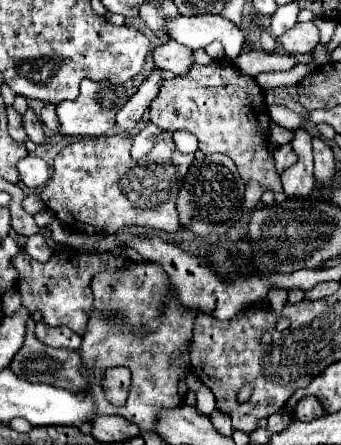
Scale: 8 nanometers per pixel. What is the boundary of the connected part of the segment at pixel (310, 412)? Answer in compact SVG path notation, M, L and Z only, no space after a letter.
M304 397L296 409L294 409L294 419L298 421L312 421L324 413L324 407L316 397Z

